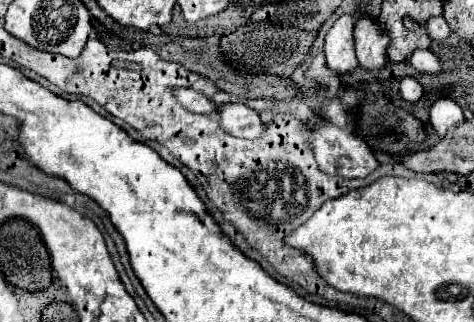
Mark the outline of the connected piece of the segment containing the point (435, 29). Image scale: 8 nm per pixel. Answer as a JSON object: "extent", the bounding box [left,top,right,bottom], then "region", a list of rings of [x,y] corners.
{"extent":[427,16,453,40],"region":[[[443,16],[431,18],[431,20],[427,22],[427,32],[429,32],[429,36],[435,38],[435,40],[445,40],[445,38],[449,38],[449,36],[453,34],[451,26],[447,24],[447,20],[445,20]]]}

